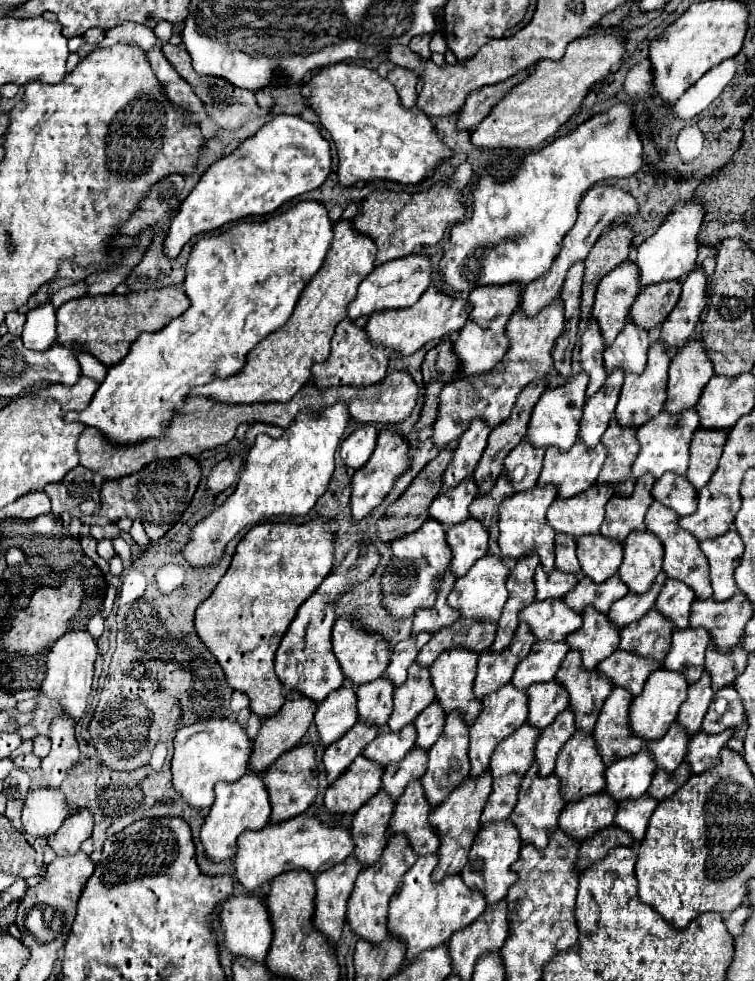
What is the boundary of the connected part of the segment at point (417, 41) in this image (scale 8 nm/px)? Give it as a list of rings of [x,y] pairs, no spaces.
[[[417,35],[417,37],[411,39],[409,49],[415,51],[417,55],[429,59],[429,55],[431,55],[431,51],[429,51],[429,41],[431,41],[431,35]]]

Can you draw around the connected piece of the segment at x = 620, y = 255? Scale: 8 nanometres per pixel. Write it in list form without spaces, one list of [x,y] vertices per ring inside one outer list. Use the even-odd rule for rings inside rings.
[[[613,227],[607,229],[601,239],[593,245],[589,259],[585,259],[585,277],[581,291],[581,319],[587,321],[591,317],[591,307],[595,299],[595,289],[599,281],[617,265],[621,265],[629,257],[633,231],[629,227]]]

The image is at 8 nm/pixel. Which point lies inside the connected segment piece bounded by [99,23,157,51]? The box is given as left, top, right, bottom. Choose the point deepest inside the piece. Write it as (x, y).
(144, 37)

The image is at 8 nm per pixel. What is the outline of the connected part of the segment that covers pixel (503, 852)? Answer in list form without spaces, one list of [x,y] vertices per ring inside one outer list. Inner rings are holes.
[[[509,821],[499,823],[485,823],[483,829],[477,833],[477,839],[469,851],[469,861],[461,871],[461,877],[469,889],[481,891],[485,895],[487,905],[497,905],[505,899],[505,891],[517,881],[517,875],[511,871],[511,865],[519,859],[521,839],[517,829]]]

